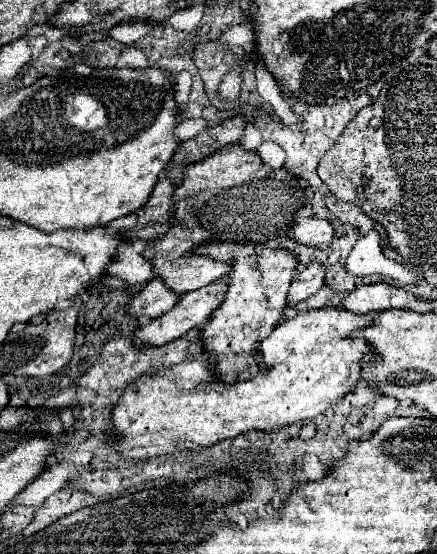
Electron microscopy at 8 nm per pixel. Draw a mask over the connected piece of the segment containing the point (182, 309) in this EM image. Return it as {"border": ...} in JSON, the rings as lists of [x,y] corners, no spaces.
{"border":[[[217,280],[213,284],[207,284],[195,292],[189,292],[187,296],[181,296],[179,302],[163,316],[147,322],[145,326],[141,326],[137,332],[135,332],[135,344],[137,346],[143,346],[143,344],[155,344],[155,346],[161,346],[161,344],[167,344],[167,342],[173,342],[177,340],[179,336],[187,334],[189,330],[193,328],[203,328],[203,324],[207,322],[207,316],[211,316],[211,312],[215,308],[219,308],[219,304],[223,304],[223,292],[227,292],[227,282],[225,280]]]}

